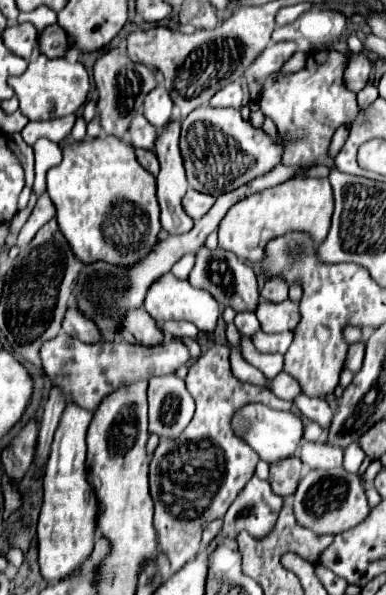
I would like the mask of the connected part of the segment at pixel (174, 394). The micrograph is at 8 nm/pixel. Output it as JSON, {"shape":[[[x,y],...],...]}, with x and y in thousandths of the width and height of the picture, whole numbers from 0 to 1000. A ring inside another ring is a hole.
{"shape":[[[422,630],[422,634],[391,634],[386,637],[386,724],[407,728],[412,734],[459,734],[495,708],[505,677],[490,657],[479,654],[479,640],[459,630]]]}

